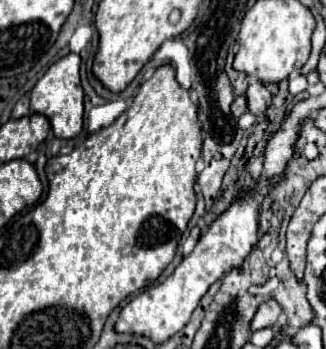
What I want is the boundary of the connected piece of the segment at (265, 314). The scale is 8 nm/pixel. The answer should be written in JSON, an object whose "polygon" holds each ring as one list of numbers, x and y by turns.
{"polygon":[[267,299,267,301,263,301,257,307,257,311,255,311,255,315,253,315,251,323,249,323,249,329,251,331,259,331,259,329,265,329,265,327,273,327,277,323,277,319,281,315,281,307,275,305,273,301,271,301,271,305,273,307,269,307,269,299]]}

